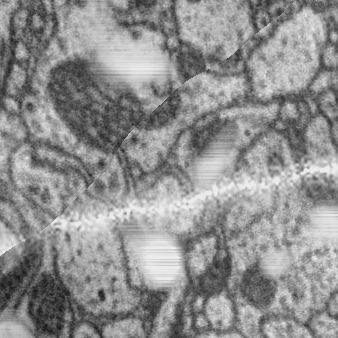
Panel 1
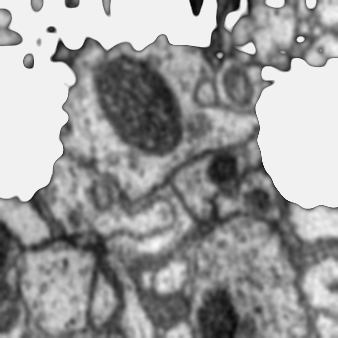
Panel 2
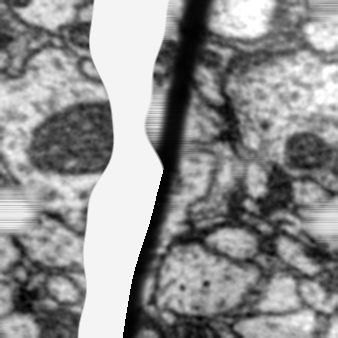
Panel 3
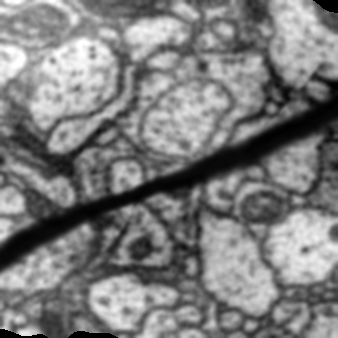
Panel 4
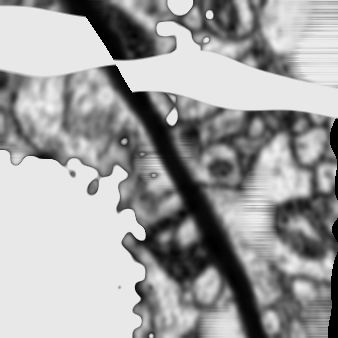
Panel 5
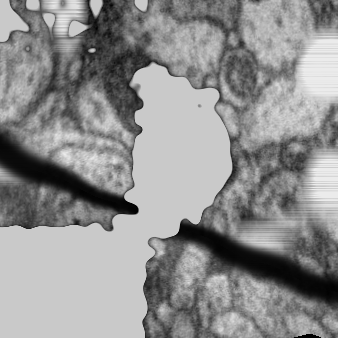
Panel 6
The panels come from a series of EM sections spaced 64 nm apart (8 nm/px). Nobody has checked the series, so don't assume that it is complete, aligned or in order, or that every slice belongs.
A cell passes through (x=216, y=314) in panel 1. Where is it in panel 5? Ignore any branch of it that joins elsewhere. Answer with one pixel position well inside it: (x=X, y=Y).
(x=209, y=284)

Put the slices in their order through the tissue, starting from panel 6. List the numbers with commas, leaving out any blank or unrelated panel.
6, 4, 1, 3, 2, 5

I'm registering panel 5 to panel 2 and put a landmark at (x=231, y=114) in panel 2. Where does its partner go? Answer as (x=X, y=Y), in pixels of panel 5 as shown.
(x=218, y=39)

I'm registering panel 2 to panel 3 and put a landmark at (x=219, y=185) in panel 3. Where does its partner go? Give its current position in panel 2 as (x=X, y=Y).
(x=149, y=246)

